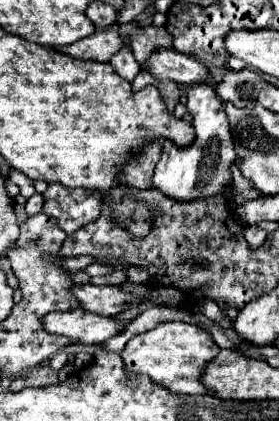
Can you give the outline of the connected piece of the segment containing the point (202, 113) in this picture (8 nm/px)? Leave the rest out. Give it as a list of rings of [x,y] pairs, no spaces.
[[[207,83],[191,85],[187,91],[187,109],[193,115],[195,143],[187,149],[179,149],[175,147],[175,143],[165,141],[161,159],[153,175],[153,187],[179,201],[195,201],[195,199],[205,199],[223,193],[225,183],[231,181],[229,165],[235,159],[229,119],[223,101],[217,97],[213,85]]]

